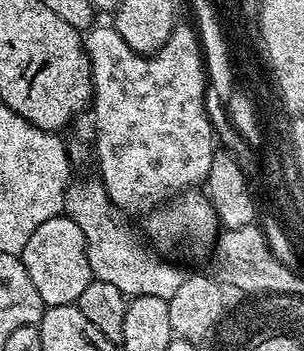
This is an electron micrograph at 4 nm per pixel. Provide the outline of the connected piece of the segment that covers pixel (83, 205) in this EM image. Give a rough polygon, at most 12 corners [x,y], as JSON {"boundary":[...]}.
{"boundary":[[98,181],[70,183],[62,213],[92,277],[168,300],[184,269],[162,262]]}

